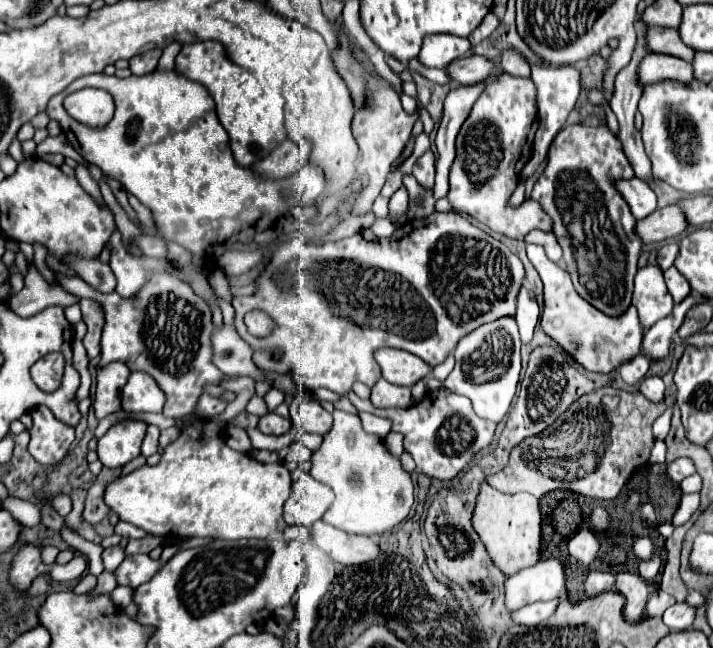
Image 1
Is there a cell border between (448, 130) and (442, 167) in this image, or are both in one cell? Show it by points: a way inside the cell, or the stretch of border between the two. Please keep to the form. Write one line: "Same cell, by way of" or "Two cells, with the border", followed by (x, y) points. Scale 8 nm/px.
Same cell, by way of (445, 160)

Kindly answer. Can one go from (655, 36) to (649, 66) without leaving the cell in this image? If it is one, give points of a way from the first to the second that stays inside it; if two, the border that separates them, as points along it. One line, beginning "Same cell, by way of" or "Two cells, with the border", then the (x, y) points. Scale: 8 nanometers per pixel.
Two cells, with the border (646, 53), (662, 54), (672, 56), (673, 58), (682, 59), (682, 61), (685, 62), (691, 62)

